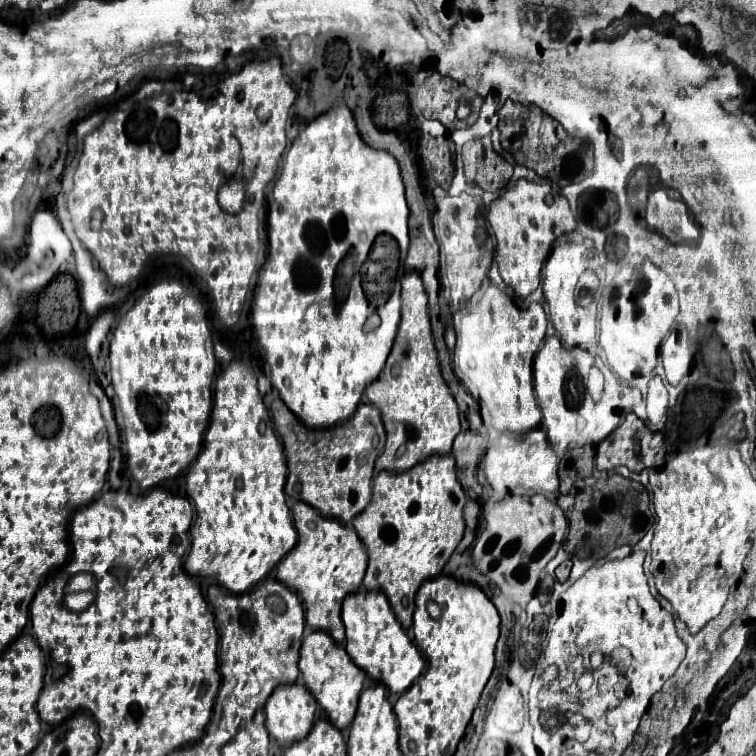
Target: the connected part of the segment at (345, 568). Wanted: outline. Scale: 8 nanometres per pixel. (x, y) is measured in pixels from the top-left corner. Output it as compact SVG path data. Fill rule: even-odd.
M297 501L293 505L297 529L295 547L277 565L275 577L293 587L305 605L305 621L311 629L321 629L343 641L345 627L341 619L341 603L347 593L359 589L367 569L367 549L355 529L337 517L325 517L315 507Z

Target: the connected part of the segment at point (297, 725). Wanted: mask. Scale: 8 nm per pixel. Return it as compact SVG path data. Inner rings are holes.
M303 683L279 685L265 705L265 727L281 745L303 739L313 727L317 699Z

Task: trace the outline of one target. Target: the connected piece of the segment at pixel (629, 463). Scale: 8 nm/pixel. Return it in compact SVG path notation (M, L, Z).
M629 411L621 421L621 425L609 437L605 437L601 445L597 445L595 461L597 461L597 469L603 469L603 471L611 471L617 465L625 465L631 471L661 467L665 463L665 439L659 431L649 431L645 421L639 419L633 411Z

